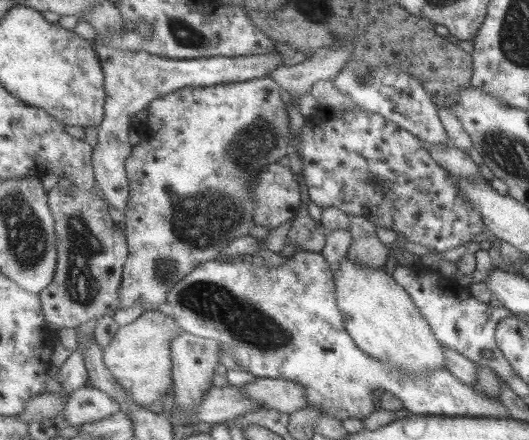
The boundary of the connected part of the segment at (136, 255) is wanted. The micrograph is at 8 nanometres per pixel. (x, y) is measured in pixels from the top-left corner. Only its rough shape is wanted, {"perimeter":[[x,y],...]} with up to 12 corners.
{"perimeter":[[269,76],[180,88],[126,168],[121,308],[257,225],[292,152]]}

